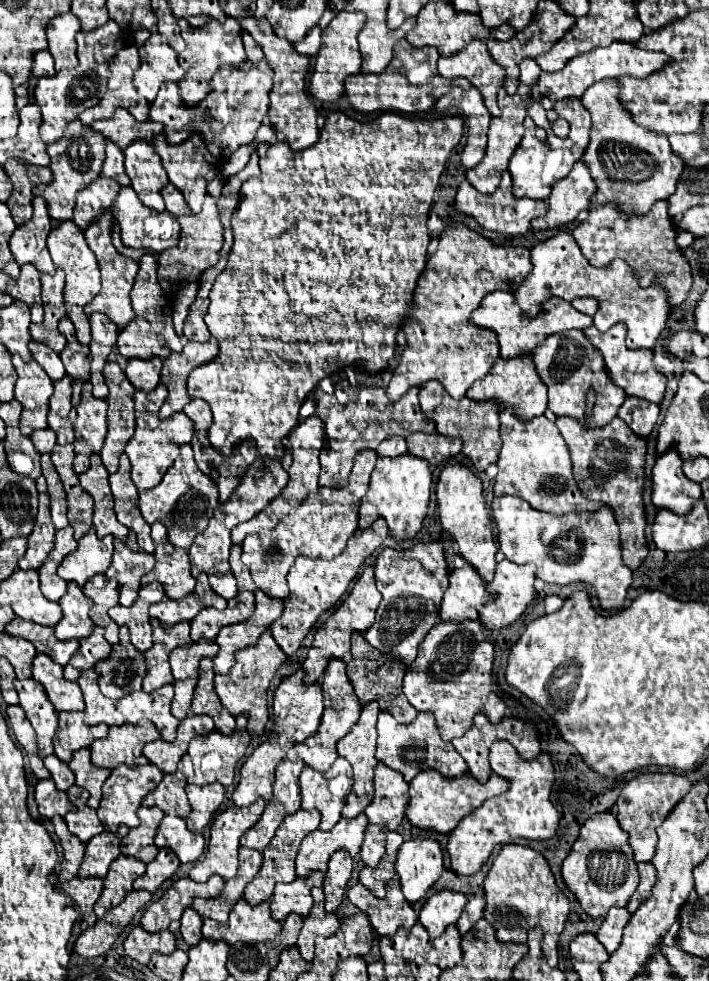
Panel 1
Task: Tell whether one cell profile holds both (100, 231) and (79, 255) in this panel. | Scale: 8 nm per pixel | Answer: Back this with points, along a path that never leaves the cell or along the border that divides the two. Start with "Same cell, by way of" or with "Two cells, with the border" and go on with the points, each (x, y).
Two cells, with the border (84, 233), (87, 246), (97, 259), (101, 275), (100, 292), (84, 309), (85, 314), (89, 316)

